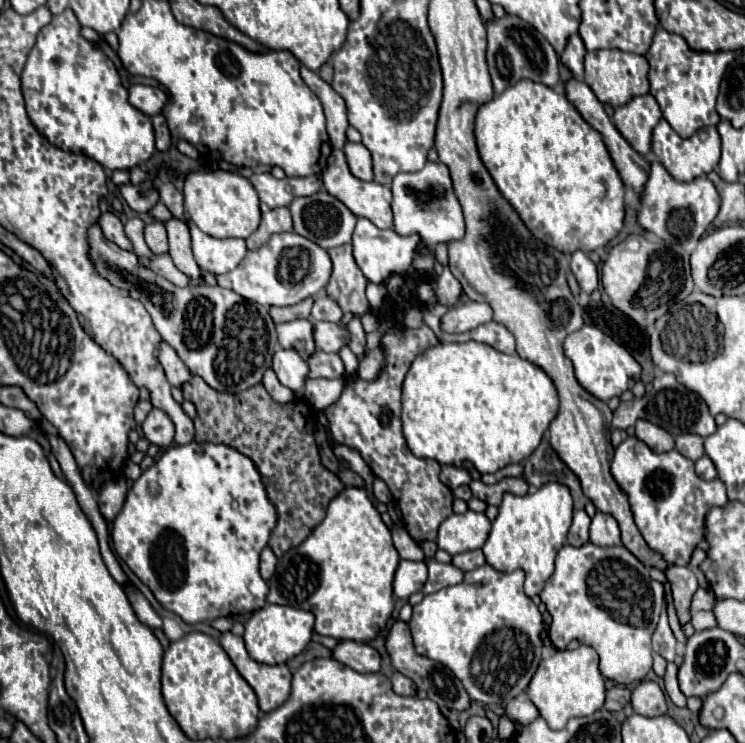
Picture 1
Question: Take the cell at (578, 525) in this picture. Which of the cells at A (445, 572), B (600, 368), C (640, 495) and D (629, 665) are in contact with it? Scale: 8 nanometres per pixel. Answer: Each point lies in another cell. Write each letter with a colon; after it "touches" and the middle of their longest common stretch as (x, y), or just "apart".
A: apart
B: apart
C: apart
D: touches (577, 547)

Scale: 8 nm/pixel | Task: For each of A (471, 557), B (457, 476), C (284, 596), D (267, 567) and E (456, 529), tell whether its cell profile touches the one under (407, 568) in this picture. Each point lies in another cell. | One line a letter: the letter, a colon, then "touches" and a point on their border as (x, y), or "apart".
A: apart
B: apart
C: touches (393, 578)
D: apart
E: apart

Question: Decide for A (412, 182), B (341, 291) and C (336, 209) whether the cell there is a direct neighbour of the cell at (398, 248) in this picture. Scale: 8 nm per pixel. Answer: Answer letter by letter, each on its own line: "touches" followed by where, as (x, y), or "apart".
A: touches (409, 235)
B: touches (356, 262)
C: touches (353, 229)

